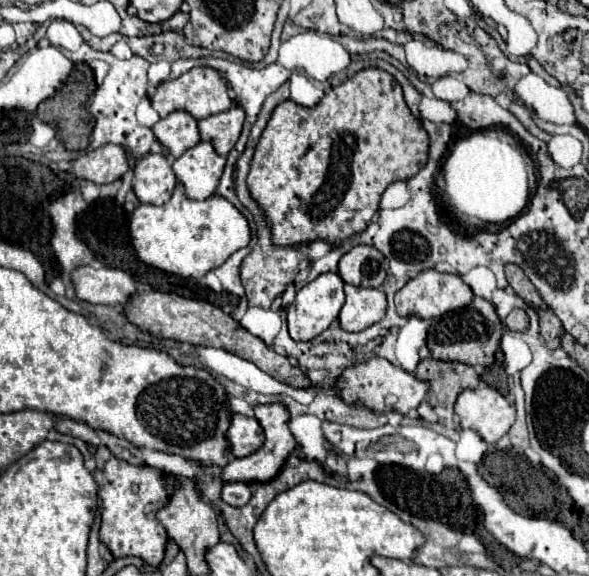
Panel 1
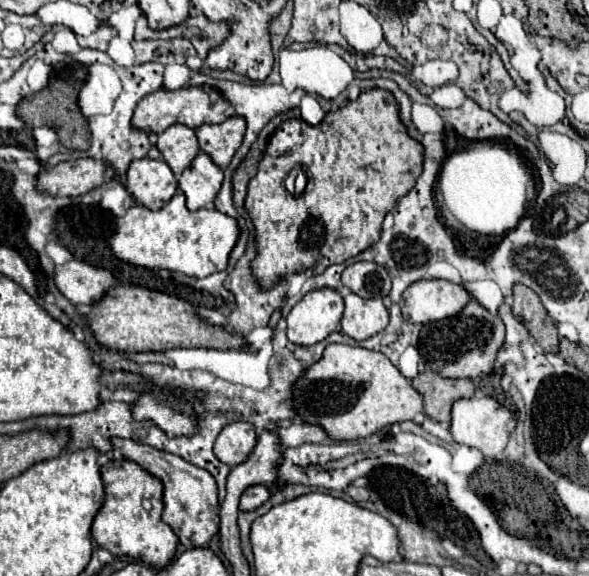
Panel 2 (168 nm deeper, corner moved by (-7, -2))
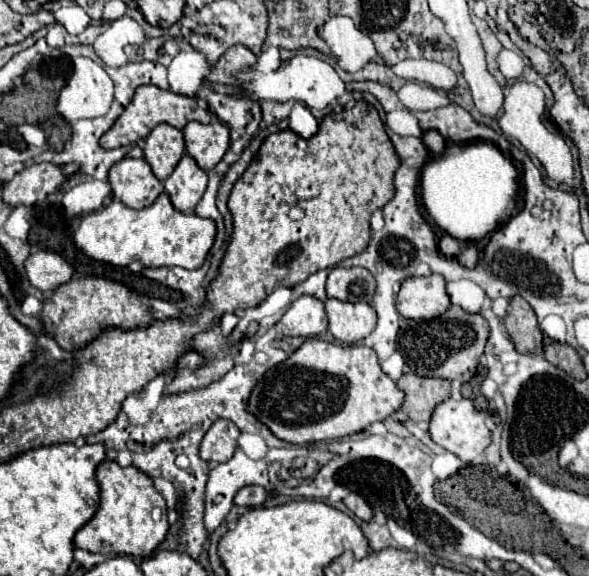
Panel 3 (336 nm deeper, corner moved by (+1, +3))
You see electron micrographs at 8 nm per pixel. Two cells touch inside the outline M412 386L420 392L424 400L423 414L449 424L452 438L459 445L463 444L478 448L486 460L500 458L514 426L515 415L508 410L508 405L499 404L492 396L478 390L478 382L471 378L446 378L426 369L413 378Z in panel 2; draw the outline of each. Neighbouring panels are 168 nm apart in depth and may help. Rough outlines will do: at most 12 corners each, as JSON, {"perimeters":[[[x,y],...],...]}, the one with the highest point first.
{"perimeters":[[[426,369],[412,386],[423,414],[450,424],[456,400],[472,398],[478,382]],[[478,391],[456,400],[459,445],[500,458],[514,426],[508,405]]]}

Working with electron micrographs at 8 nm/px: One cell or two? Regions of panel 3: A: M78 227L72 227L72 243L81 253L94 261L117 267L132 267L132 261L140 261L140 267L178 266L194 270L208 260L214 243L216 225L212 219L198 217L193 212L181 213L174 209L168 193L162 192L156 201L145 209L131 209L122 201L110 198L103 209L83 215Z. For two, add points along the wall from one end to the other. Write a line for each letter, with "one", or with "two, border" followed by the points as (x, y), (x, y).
A: one

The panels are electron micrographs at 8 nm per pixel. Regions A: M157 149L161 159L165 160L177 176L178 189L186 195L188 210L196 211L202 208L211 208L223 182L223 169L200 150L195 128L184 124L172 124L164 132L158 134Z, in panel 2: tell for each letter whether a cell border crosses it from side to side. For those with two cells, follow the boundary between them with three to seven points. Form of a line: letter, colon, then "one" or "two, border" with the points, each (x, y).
A: two, border (200, 150), (189, 164), (178, 178)

